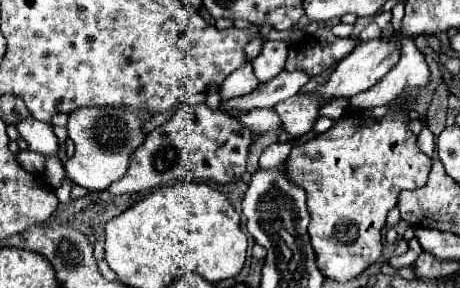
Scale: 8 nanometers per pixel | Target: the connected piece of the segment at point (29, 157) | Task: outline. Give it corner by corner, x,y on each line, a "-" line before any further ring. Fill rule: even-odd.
18,152
18,164
28,172
44,172
44,156
36,156
36,152

